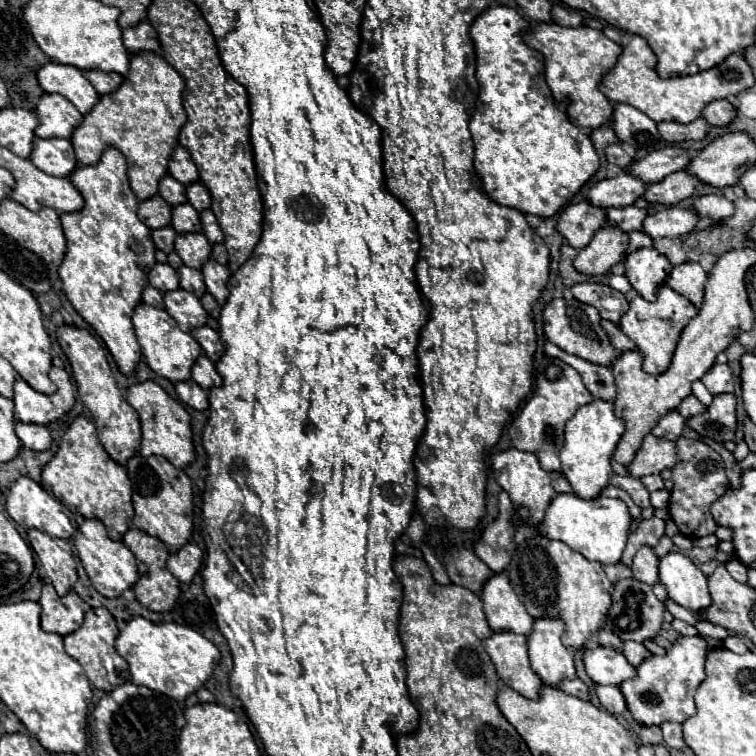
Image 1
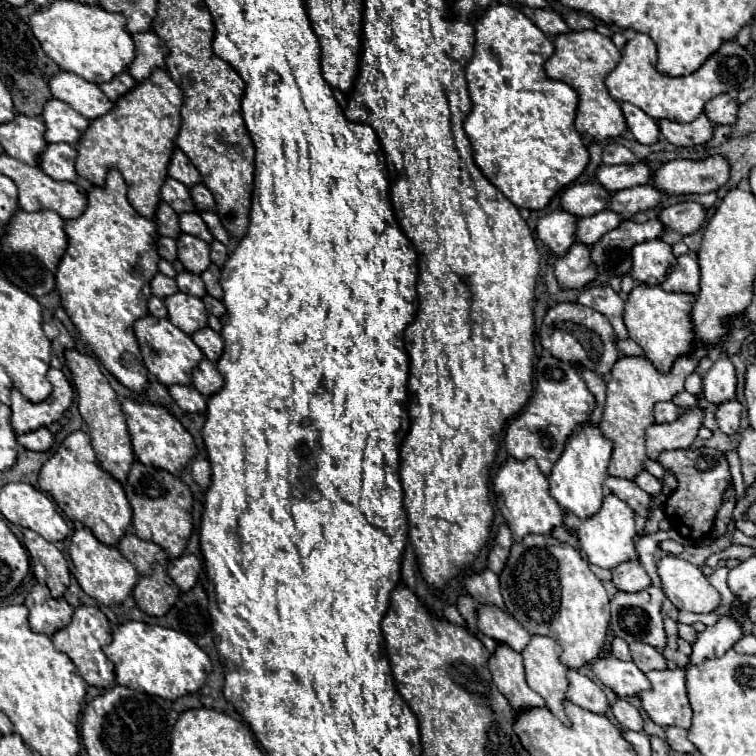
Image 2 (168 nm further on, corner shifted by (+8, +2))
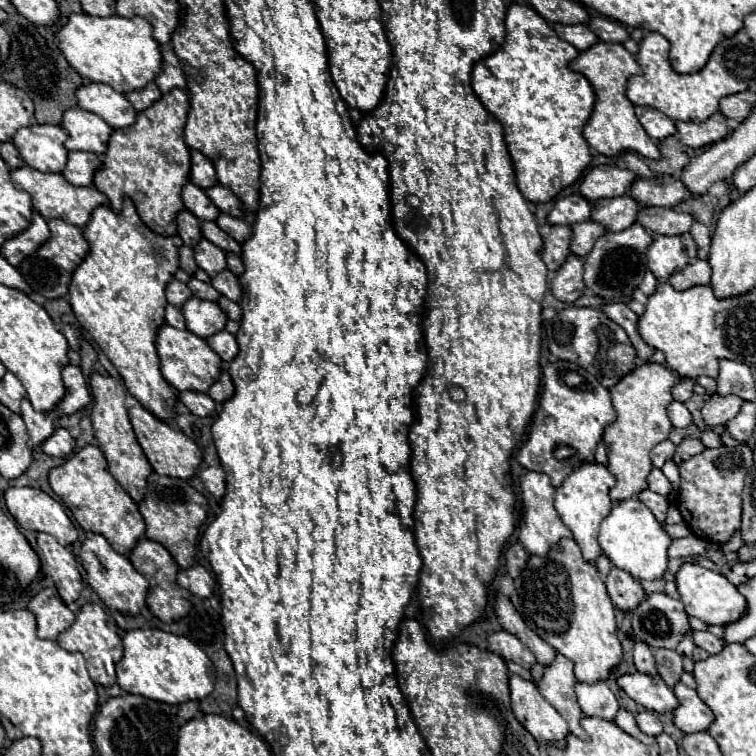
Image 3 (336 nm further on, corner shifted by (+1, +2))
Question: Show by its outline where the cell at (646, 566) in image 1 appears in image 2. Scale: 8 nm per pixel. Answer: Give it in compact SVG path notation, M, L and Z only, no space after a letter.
M626 560L626 562L618 564L614 568L612 582L616 584L618 590L624 590L624 592L638 592L652 584L650 576L646 574L644 566L638 560Z

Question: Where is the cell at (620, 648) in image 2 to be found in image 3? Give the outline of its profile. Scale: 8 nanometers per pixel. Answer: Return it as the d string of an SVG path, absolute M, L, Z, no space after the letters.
M637 642L633 648L633 660L635 660L635 668L643 674L649 676L657 676L657 668L655 668L655 660L653 660L653 650L649 644L645 642Z

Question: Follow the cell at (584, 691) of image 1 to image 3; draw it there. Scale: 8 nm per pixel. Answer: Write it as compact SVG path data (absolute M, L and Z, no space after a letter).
M605 682L597 684L575 684L575 692L579 698L579 706L585 716L595 716L603 720L615 720L619 704L615 694L607 688Z

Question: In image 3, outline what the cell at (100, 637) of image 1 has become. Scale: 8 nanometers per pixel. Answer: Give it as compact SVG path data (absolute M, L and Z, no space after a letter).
M85 604L81 608L81 612L77 614L73 626L59 634L57 644L69 652L81 652L85 656L87 670L89 670L89 676L93 682L97 682L101 686L113 686L116 683L115 666L123 656L123 644L115 632L115 628L111 626L109 614L99 604Z

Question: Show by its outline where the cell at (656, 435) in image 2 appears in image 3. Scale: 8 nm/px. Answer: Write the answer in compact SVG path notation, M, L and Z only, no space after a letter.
M713 394L705 406L703 406L703 420L707 426L719 426L719 424L727 424L731 418L737 416L737 412L743 406L743 398L729 394L729 396L719 396Z

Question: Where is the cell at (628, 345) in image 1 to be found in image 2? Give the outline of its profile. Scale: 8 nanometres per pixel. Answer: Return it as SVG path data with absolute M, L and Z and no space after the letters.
M616 340L616 346L618 346L618 350L624 354L624 356L640 356L642 354L642 348L634 342L634 340Z

